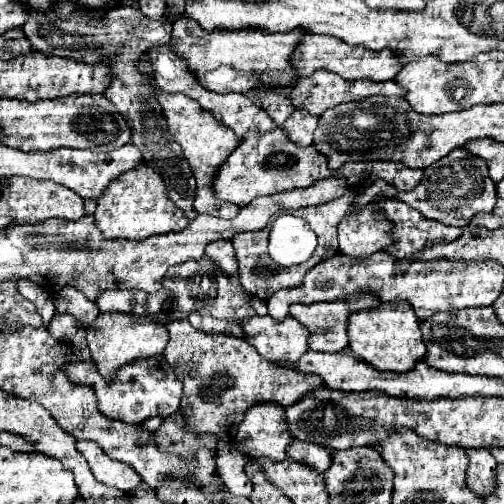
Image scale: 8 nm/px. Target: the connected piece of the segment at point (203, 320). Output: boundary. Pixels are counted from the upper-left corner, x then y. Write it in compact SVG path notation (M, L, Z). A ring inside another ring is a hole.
M192 312L188 316L191 326L203 330L203 332L227 332L227 334L235 334L235 336L243 336L243 328L235 322L223 322L223 320L215 320L213 316L199 316L197 312Z

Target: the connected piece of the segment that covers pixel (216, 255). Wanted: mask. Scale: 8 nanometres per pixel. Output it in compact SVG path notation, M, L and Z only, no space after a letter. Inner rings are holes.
M215 240L207 246L205 254L227 274L227 280L231 284L239 284L239 266L235 258L235 250L231 246L231 240Z

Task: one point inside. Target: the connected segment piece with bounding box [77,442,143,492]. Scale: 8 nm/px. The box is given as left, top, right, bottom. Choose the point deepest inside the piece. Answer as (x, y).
(106, 470)

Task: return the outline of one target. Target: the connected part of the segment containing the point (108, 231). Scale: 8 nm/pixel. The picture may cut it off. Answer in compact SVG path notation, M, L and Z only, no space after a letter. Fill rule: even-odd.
M141 164L141 168L129 170L127 174L121 174L115 182L111 182L111 186L97 200L97 212L93 218L95 226L107 240L145 240L153 234L179 232L189 222L183 210L179 210L171 202L171 198L167 198L167 186L163 186L163 178L159 178L159 174L147 164Z

